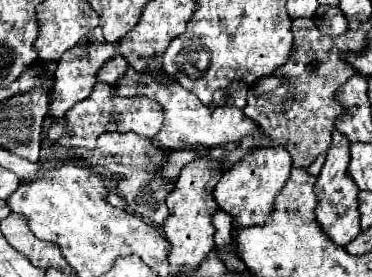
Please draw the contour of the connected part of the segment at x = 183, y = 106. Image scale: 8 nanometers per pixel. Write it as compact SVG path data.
M128 67L126 73L114 83L114 87L120 97L146 95L162 105L162 109L164 109L162 129L158 131L158 137L154 137L152 141L154 141L154 145L158 145L164 151L186 149L186 147L216 147L216 145L224 145L230 141L240 141L244 135L256 131L254 121L244 117L244 113L240 109L236 109L236 107L210 109L208 105L202 105L202 101L198 101L198 97L194 97L192 91L186 91L178 83L174 83L174 85L160 83L158 79L154 79L152 71L138 73Z

